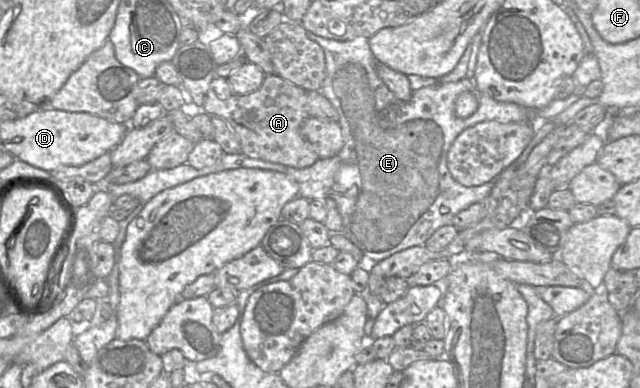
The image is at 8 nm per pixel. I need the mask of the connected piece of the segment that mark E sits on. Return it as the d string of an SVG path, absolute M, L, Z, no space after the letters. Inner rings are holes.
M306 30L306 36L321 46L325 55L325 78L320 92L330 101L338 113L338 123L341 128L344 144L340 152L327 159L318 159L312 166L298 169L282 164L271 163L260 159L252 159L241 154L226 154L211 166L196 169L188 163L172 169L151 170L143 178L130 183L114 184L107 182L106 177L100 183L93 183L96 189L107 190L113 199L123 194L131 195L139 200L138 207L124 220L119 221L119 234L114 243L116 249L116 261L112 271L106 278L109 286L108 301L112 308L112 316L100 326L90 326L83 333L73 338L73 345L77 348L82 360L90 365L98 352L112 340L116 339L118 328L117 308L120 301L119 292L119 258L129 223L141 212L145 204L163 190L174 188L186 182L212 173L239 168L254 168L277 171L295 180L299 186L298 196L311 200L325 200L332 198L338 207L342 218L342 229L331 234L341 234L359 248L367 260L377 263L397 252L414 246L424 245L433 233L444 225L452 225L453 217L470 205L485 200L493 187L494 181L489 181L480 186L466 187L458 183L450 174L447 167L447 153L455 138L466 128L484 121L530 122L536 123L535 133L531 142L522 154L514 162L516 166L522 165L529 157L531 151L550 132L546 130L543 120L552 120L574 102L585 95L572 93L565 99L554 99L546 107L539 110L530 110L512 102L499 102L488 95L477 91L472 79L465 78L468 62L472 52L471 42L464 51L454 69L438 79L436 85L426 85L412 91L409 101L398 99L392 91L379 78L376 67L377 60L369 47L369 41L365 37L356 37L347 41L338 41L317 36ZM463 92L473 93L478 101L478 108L471 116L459 118L454 113L456 98Z

